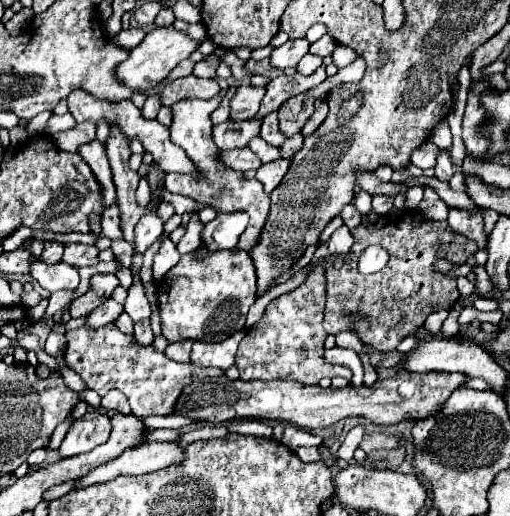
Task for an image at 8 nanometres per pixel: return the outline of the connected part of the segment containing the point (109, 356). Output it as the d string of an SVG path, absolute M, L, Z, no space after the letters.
M115 324L101 326L89 336L65 336L65 362L73 368L99 396L105 396L109 390L121 390L133 408L135 416L171 416L175 412L177 398L183 388L199 378L221 376L219 368L199 368L195 364L179 364L169 360L163 352L157 352L153 346L139 346L133 336L117 330Z

